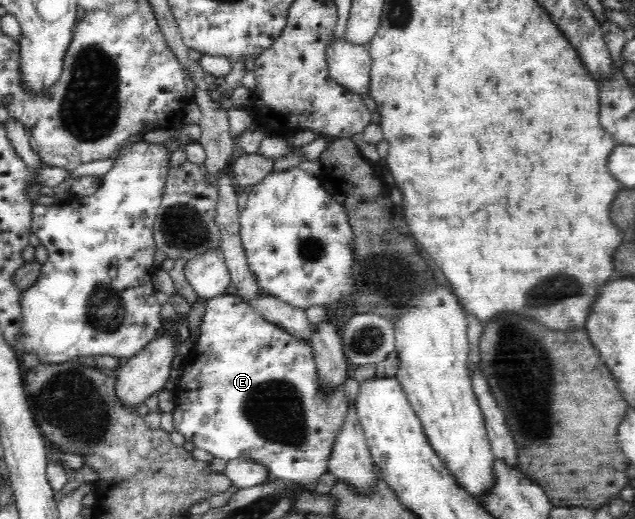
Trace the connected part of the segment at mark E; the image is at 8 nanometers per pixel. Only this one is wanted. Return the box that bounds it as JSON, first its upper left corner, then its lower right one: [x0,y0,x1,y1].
[171,292,347,493]

